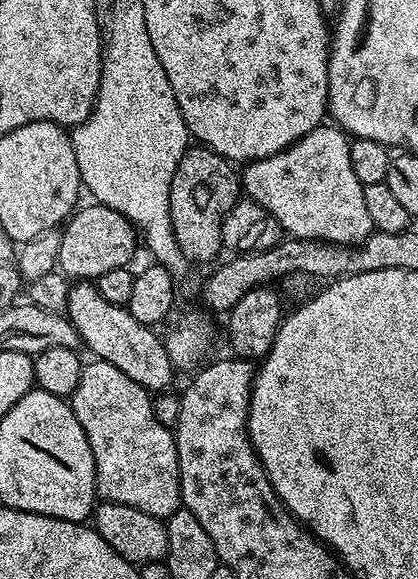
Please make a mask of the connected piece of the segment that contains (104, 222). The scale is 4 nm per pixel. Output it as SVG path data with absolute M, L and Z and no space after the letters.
M90 204L76 208L61 229L61 255L57 269L68 279L97 279L105 275L105 271L113 271L113 267L132 264L137 237L131 221L109 207Z

